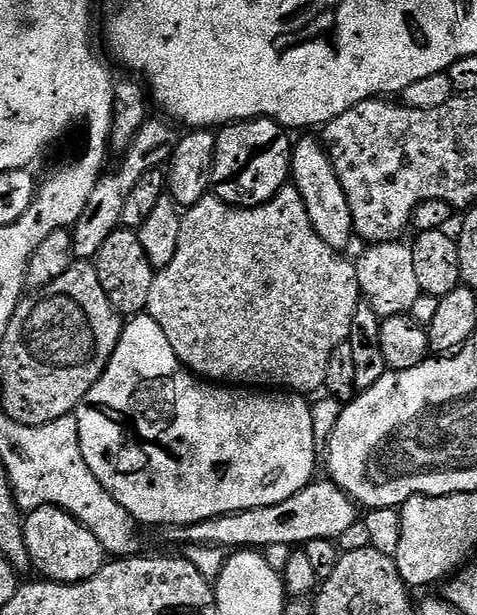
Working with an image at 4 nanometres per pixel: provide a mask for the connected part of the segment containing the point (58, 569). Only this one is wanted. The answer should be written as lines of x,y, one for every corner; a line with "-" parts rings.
41,505
32,510
31,517
37,520
37,545
35,541
35,561
41,564
46,578
61,581
86,581
95,576
107,563
107,554
99,539
85,526
78,517
74,517
68,509
61,509
58,505

